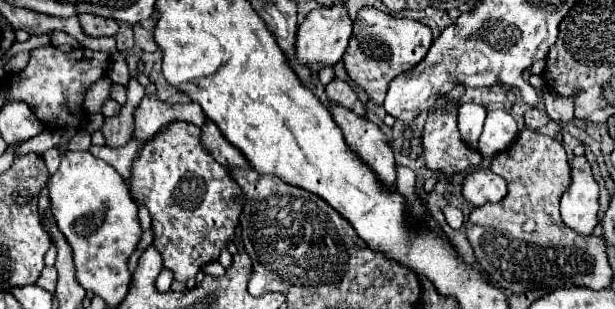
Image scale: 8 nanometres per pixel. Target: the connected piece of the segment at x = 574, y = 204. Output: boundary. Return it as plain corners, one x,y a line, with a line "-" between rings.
581,155
571,163
571,185
561,197
561,217
563,223
579,235
591,235
599,223
599,189
591,175
589,161

